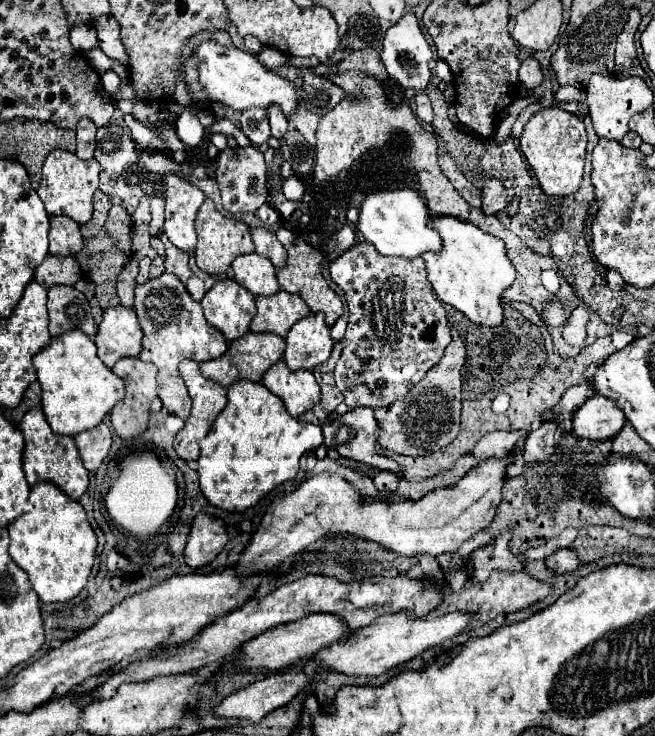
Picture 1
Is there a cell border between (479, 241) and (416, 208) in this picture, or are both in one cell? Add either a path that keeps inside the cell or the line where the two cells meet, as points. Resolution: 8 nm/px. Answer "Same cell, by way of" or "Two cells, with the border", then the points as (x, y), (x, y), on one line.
Two cells, with the border (422, 256), (427, 254), (427, 252), (440, 253), (440, 251), (443, 251), (442, 238), (439, 231), (436, 231), (436, 228), (433, 226), (435, 216)

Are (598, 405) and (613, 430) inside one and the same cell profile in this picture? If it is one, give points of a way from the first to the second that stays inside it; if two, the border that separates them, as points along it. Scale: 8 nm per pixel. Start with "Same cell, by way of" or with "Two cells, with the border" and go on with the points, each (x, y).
Same cell, by way of (614, 423)

